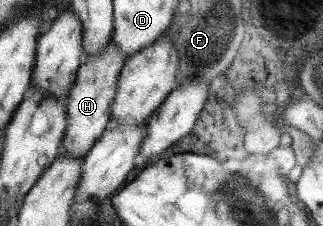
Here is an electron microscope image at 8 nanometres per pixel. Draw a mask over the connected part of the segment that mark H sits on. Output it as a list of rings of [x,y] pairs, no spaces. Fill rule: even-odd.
[[[112,38],[105,49],[88,62],[81,64],[77,70],[75,81],[65,96],[65,131],[61,139],[61,151],[58,156],[82,158],[93,146],[95,140],[101,138],[103,131],[110,127],[109,106],[115,97],[115,84],[118,73],[124,66],[122,53],[114,46]]]

